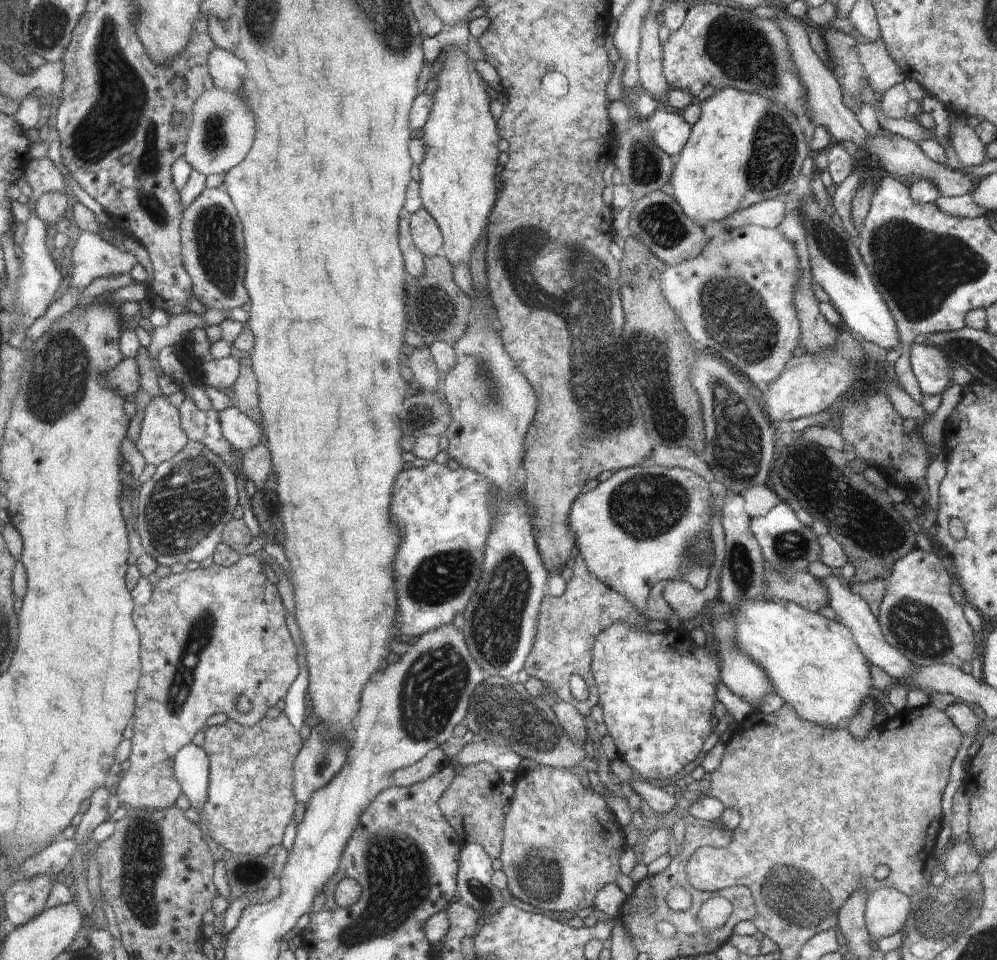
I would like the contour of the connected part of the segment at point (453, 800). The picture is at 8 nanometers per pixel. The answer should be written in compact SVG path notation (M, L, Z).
M489 760L464 766L462 774L452 780L452 785L439 800L440 812L455 828L460 838L466 842L478 842L491 859L500 860L503 855L504 820L508 812L504 812L504 776L501 776L500 762Z

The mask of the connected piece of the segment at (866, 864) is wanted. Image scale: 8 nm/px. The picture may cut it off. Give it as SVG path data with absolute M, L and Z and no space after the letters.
M929 693L928 705L919 708L906 708L888 717L886 722L879 727L873 727L864 740L856 740L848 730L848 727L824 727L803 720L796 716L796 708L792 704L785 703L779 710L772 714L764 714L760 709L753 712L736 724L733 735L724 745L724 754L718 768L712 772L709 797L717 799L725 808L736 808L740 812L740 823L733 831L734 839L726 848L701 847L692 854L687 863L687 881L696 891L717 892L727 889L736 889L738 886L748 886L756 915L751 919L756 929L758 928L826 928L820 932L828 932L838 926L838 913L840 908L850 899L852 892L866 892L870 895L874 890L883 888L885 882L874 878L876 866L884 865L891 870L887 884L891 888L906 894L919 894L926 890L926 880L923 878L925 862L931 859L937 837L942 828L943 810L941 800L950 778L950 764L960 748L962 734L960 730L950 722L950 718L944 714L948 705L957 703L957 698L952 694Z

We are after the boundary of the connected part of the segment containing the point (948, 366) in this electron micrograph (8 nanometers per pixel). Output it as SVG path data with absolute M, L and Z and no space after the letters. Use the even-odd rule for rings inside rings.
M910 344L910 364L920 391L927 395L943 393L954 381L955 366L934 346Z

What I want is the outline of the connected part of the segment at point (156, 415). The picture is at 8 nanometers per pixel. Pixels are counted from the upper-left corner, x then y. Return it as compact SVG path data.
M162 395L152 402L137 442L146 463L160 466L172 460L191 442L182 426L181 410Z

